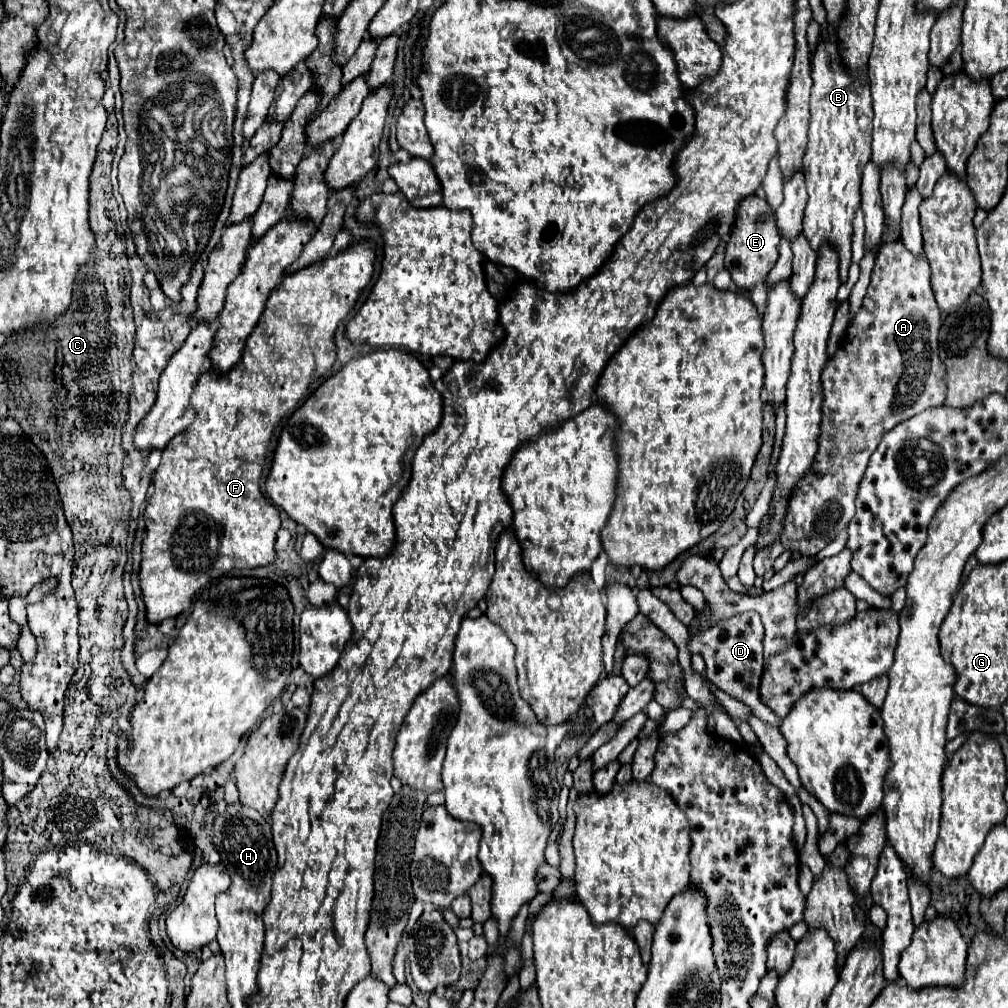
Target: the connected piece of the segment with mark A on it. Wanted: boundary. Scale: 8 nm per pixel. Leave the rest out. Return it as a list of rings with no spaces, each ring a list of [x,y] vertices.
[[[900,241],[882,245],[864,303],[840,349],[822,371],[824,417],[816,461],[808,479],[804,477],[792,493],[792,505],[788,505],[788,517],[784,519],[784,541],[756,552],[754,571],[758,577],[772,569],[774,559],[784,549],[816,555],[846,529],[854,517],[860,477],[882,435],[912,415],[944,403],[946,367],[938,355],[940,325],[926,257],[912,257]]]

